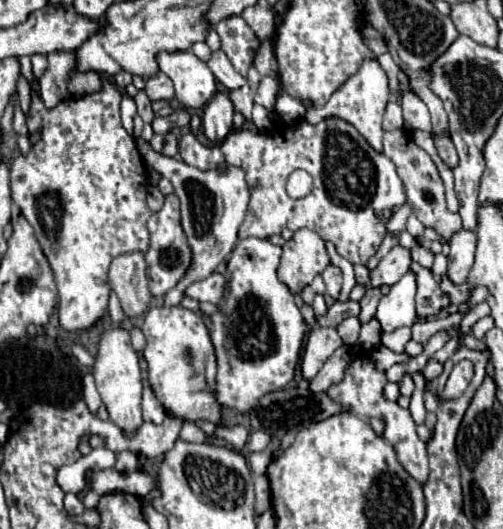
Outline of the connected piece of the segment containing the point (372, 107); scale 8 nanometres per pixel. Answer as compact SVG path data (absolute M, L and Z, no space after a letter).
M367 60L363 62L361 70L351 76L331 98L329 102L323 106L323 108L315 108L311 106L305 114L305 120L309 124L319 124L321 120L325 118L341 118L349 124L353 124L361 136L377 150L381 152L383 150L383 128L381 128L381 120L383 120L383 112L385 112L385 106L387 106L387 100L389 100L389 90L387 90L387 74L385 70L379 66L379 62L375 60Z

